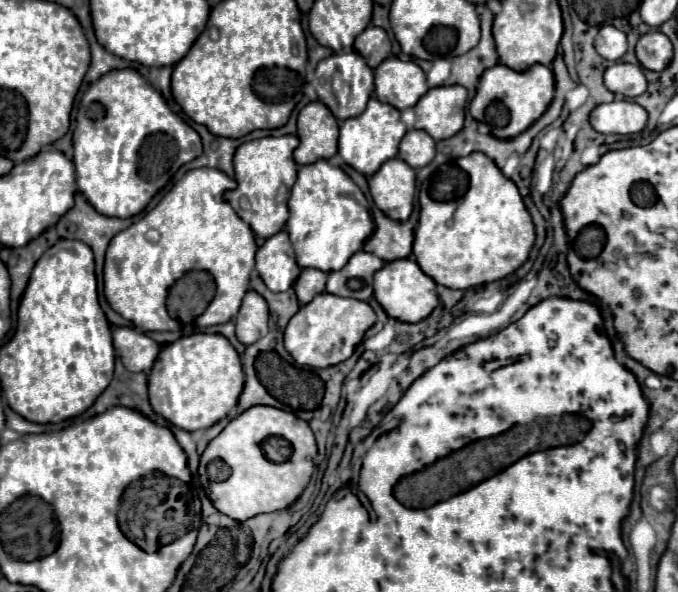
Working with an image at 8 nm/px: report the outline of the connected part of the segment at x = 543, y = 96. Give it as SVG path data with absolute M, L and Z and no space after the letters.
M498 63L490 67L480 77L478 91L470 101L470 113L476 121L482 121L490 127L490 133L498 139L510 139L524 133L544 111L548 109L554 97L554 75L546 65L532 65L528 71L512 71Z

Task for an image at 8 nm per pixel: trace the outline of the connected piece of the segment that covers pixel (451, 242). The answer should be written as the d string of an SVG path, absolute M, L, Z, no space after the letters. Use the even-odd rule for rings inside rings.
M470 153L466 157L460 157L460 167L470 175L466 195L462 197L462 201L452 203L452 219L448 219L444 227L436 227L436 223L428 219L428 223L420 223L420 227L414 229L414 251L412 251L416 263L420 263L420 269L428 271L428 275L432 275L432 279L436 279L438 285L450 289L468 289L468 287L476 287L476 285L484 285L508 277L528 259L536 239L532 217L522 201L516 183L504 177L498 165L486 153ZM458 205L462 205L464 209L462 217L456 215Z

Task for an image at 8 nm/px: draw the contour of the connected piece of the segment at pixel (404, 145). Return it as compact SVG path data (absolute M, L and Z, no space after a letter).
M410 129L404 139L400 141L400 151L398 151L398 157L404 159L410 167L414 169L420 169L424 165L428 165L432 159L434 159L434 139L426 133L426 131L416 131L416 129Z

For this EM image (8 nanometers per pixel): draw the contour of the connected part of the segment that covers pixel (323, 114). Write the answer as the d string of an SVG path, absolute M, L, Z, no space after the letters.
M312 101L298 113L298 139L300 145L294 151L294 159L298 165L316 163L318 159L330 159L338 151L338 121L322 101Z

